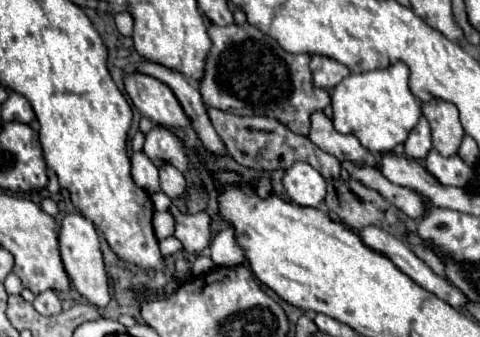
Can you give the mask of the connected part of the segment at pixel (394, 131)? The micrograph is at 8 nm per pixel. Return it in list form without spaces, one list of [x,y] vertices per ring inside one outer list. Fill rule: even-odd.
[[[394,62],[388,68],[350,74],[344,78],[332,90],[334,128],[342,134],[356,136],[360,144],[374,154],[390,152],[396,144],[402,144],[422,116],[420,102],[408,88],[408,76],[408,66],[404,66],[404,62]]]

